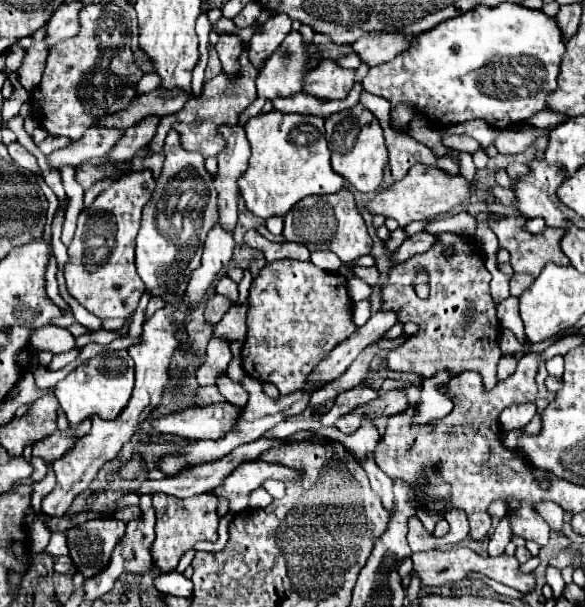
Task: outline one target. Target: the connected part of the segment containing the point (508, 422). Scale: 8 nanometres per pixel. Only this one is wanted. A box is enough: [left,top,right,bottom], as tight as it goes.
[499,403,537,431]

